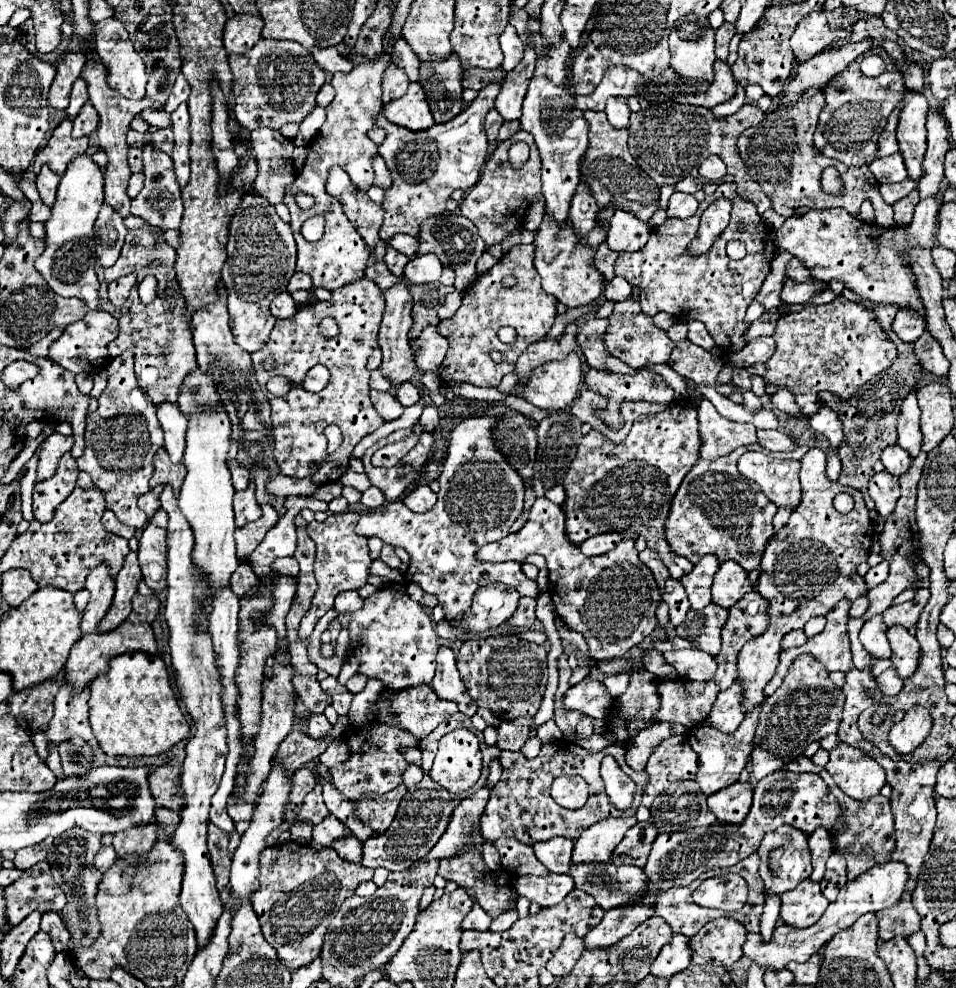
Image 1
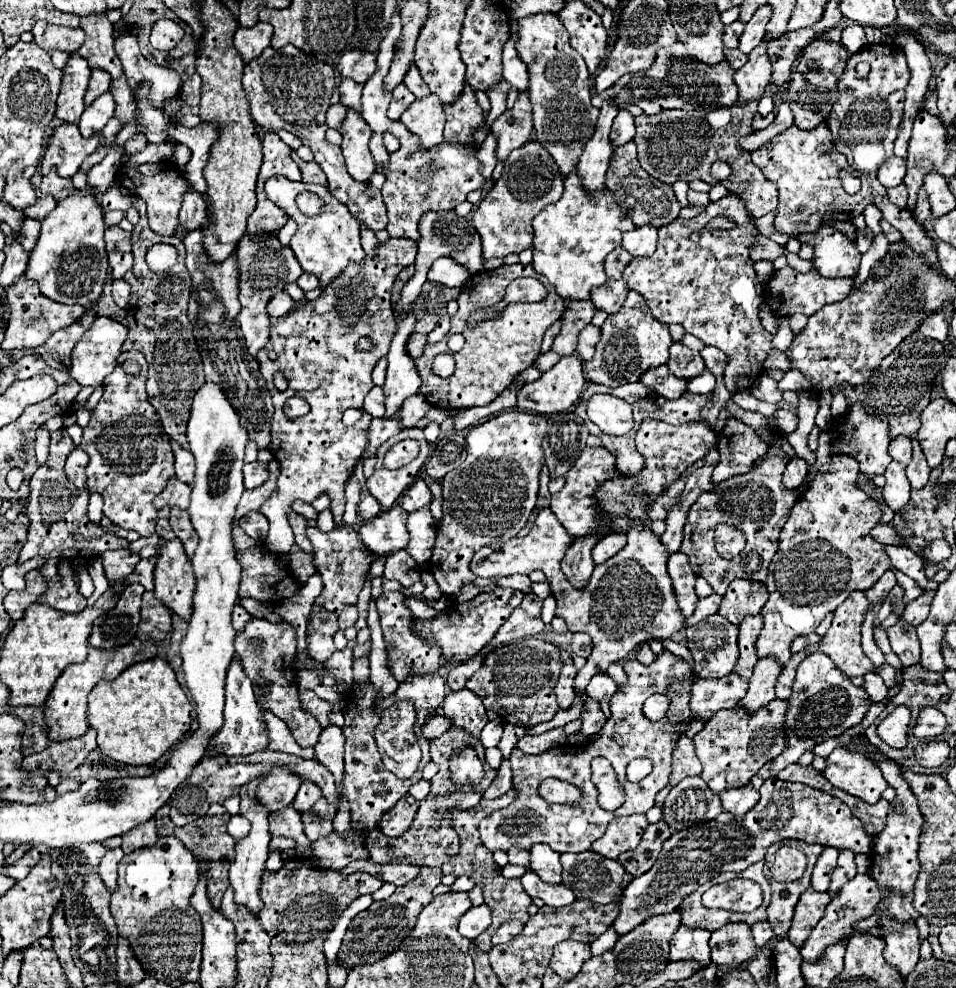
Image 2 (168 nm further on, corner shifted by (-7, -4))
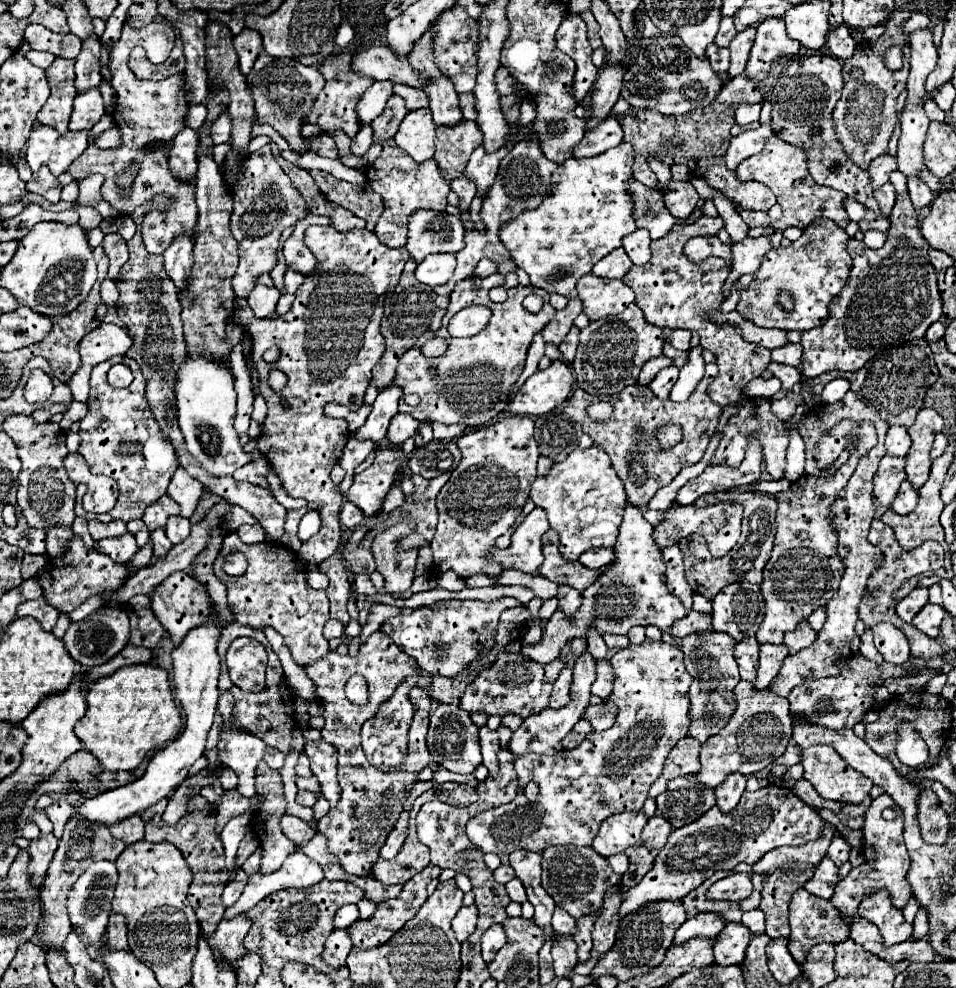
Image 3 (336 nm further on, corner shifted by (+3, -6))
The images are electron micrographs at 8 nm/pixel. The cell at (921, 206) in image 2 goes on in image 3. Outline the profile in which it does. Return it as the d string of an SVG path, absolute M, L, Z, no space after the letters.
M908 176L908 190L910 190L910 198L912 198L912 204L916 210L930 206L934 200L932 190L918 176Z

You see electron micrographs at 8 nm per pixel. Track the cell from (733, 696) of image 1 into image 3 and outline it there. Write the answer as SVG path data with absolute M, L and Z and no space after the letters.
M762 644L760 646L760 668L754 682L756 690L766 690L774 676L780 672L784 658L788 656L786 644Z

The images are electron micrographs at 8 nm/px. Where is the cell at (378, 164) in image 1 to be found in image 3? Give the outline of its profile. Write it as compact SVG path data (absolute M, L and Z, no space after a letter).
M362 126L360 132L352 138L352 144L350 144L350 150L354 156L364 156L366 150L370 148L372 144L372 128L370 126Z

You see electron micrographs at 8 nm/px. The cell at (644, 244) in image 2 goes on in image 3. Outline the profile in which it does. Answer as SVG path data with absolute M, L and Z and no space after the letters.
M636 230L622 240L626 254L630 256L632 264L644 266L650 260L650 236L646 230Z

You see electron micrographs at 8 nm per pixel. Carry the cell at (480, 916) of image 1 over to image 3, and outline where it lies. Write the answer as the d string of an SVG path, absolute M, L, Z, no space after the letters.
M462 906L452 920L452 930L456 932L458 942L464 942L476 930L476 906Z

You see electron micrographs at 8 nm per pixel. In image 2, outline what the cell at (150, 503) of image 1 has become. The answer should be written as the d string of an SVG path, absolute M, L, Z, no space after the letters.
M162 508L158 510L158 520L156 520L156 532L162 540L172 540L174 538L174 532L168 524L168 514L170 514L170 508Z

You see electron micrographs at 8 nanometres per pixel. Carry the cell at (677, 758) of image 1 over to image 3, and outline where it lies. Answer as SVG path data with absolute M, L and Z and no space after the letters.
M688 736L688 738L678 740L678 744L670 750L670 754L666 758L660 778L650 788L650 796L656 798L660 792L664 792L668 780L672 780L672 778L696 774L700 770L700 748L702 748L702 744L696 738Z

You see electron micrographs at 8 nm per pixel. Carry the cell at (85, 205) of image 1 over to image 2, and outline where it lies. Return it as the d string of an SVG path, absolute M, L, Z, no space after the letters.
M92 188L74 190L68 198L58 202L48 218L44 218L36 250L30 252L26 278L36 280L40 292L60 304L94 306L102 294L104 278L110 268L104 248L104 230L106 224L98 194Z

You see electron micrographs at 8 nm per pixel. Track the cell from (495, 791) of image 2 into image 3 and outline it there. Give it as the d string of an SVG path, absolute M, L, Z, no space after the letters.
M488 726L480 728L480 746L482 746L482 756L484 756L484 766L488 768L490 774L498 772L498 750L500 750L500 740L498 732L490 730Z

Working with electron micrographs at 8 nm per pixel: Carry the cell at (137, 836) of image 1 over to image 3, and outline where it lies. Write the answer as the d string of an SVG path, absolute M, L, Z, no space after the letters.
M134 814L134 816L128 816L126 820L120 820L118 824L114 824L110 828L110 832L112 832L112 836L116 836L118 840L124 840L126 844L134 844L134 842L142 840L142 836L144 836L144 822L138 814Z

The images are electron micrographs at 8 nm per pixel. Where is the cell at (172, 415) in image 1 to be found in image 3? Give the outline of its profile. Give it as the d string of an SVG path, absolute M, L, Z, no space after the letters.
M182 468L176 470L176 474L172 476L170 480L170 486L168 486L168 496L180 504L180 516L182 518L190 518L198 506L198 500L204 492L204 486L194 480L192 476L188 476Z

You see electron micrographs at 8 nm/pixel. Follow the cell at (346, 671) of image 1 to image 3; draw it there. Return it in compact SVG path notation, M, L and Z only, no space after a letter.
M372 604L370 608L370 614L368 614L368 620L362 628L362 634L360 634L360 640L364 642L370 634L374 634L384 620L388 620L390 616L396 616L396 614L410 614L414 612L412 608L394 608L394 606L386 606L386 604Z

